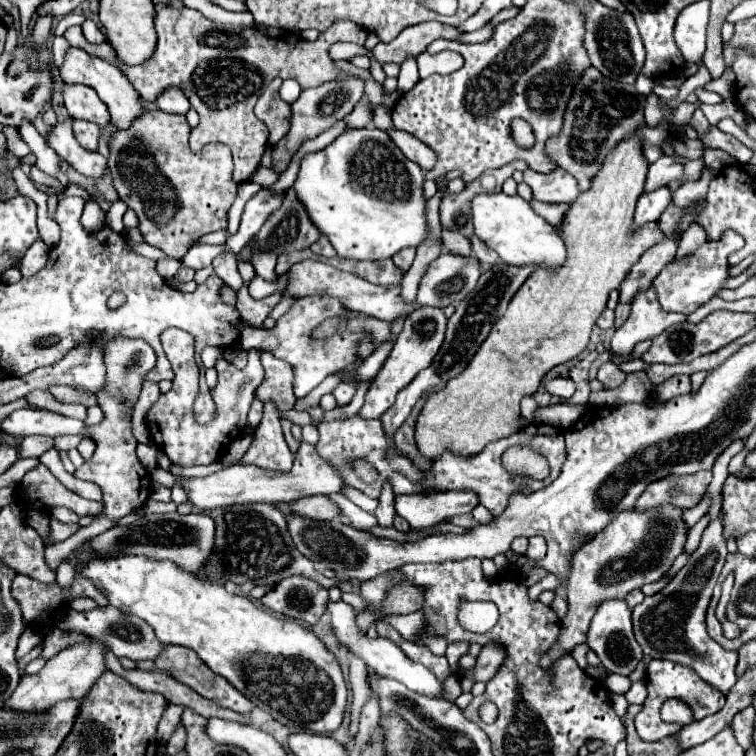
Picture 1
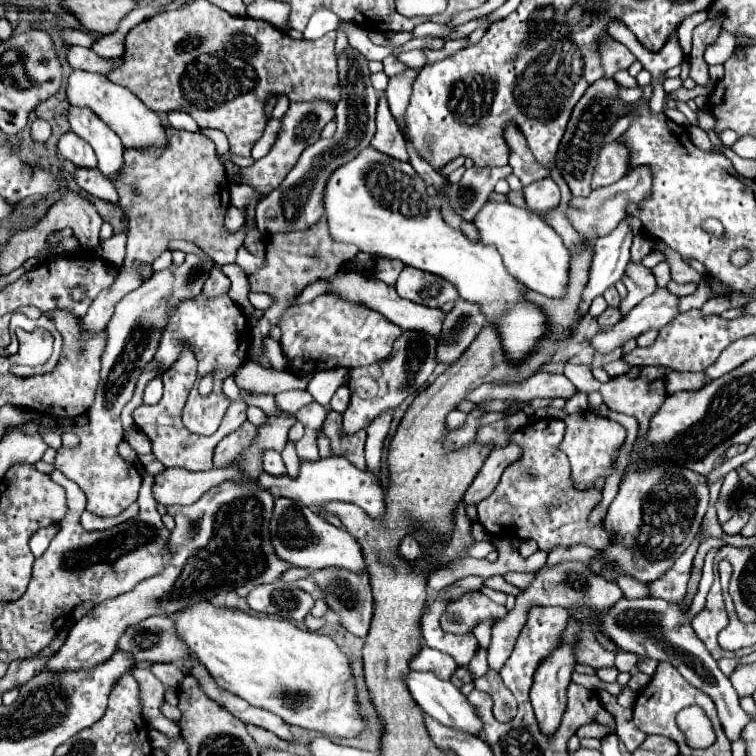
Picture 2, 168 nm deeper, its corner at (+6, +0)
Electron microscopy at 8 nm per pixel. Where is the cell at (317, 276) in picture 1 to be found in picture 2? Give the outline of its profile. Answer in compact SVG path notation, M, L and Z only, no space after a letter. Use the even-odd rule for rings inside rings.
M340 271L332 277L328 277L328 291L332 293L340 293L340 297L348 299L348 301L358 301L358 303L364 303L366 307L382 313L388 321L396 323L400 329L404 331L422 331L422 333L428 333L432 337L440 337L440 329L442 329L442 323L444 323L444 317L446 313L442 309L428 309L426 305L416 305L408 299L402 299L394 287L390 285L384 285L382 281L378 279L366 279L364 275L360 273L354 273L354 271Z

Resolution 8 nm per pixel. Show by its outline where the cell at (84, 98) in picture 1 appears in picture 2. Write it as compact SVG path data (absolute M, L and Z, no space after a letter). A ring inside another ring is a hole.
M72 107L68 121L72 131L92 145L98 157L98 169L102 171L102 175L114 181L124 167L124 145L120 137L88 109Z

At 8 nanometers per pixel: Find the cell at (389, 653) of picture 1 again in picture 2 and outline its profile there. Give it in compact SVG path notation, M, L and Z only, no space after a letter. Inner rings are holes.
M410 671L408 679L408 689L414 697L414 701L422 707L424 713L428 713L430 717L434 717L436 721L440 721L442 725L450 727L450 729L460 729L460 731L466 731L474 737L480 737L480 731L482 731L482 721L476 713L476 707L466 699L466 695L454 687L450 681L442 681L438 677L434 677L432 673L418 673L418 671Z

